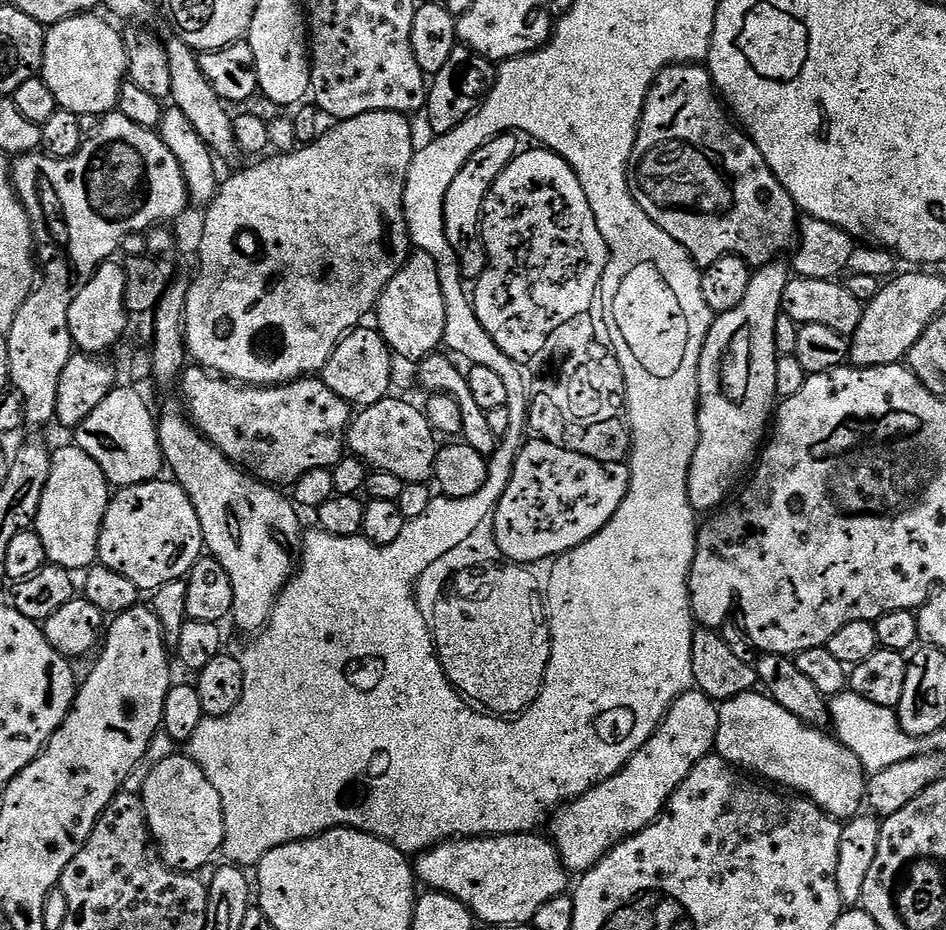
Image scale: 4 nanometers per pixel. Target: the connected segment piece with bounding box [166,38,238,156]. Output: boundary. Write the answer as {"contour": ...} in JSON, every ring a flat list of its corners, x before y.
{"contour":[[173,38,172,41,167,41,166,51,170,62,171,103,190,118,191,125,211,149,214,149,220,156,221,154,224,156,237,155,232,116,230,112,227,112,229,109,226,107,225,101,221,100,220,95,214,90,214,86,210,86,210,82,206,82,206,74,202,74,197,49,191,48,185,40]]}

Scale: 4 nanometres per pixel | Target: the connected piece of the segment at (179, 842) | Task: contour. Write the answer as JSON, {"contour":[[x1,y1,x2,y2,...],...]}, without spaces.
{"contour":[[187,754,166,757,144,783,142,793,148,828,169,868,189,874,199,873,224,846,224,811,218,790,210,786,210,778]]}

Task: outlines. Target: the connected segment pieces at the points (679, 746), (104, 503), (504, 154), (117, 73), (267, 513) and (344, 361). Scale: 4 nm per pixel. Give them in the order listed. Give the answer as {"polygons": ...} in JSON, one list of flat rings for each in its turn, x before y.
{"polygons":[[[683,692,672,703,668,713,664,715,663,722,656,727,656,733,630,758,630,762,626,762,621,772,608,780,601,780,598,786,594,786,586,794,582,794,576,800,569,800,567,804,561,804,551,813,550,839,560,851,560,860,569,873,589,872,614,845,629,840,634,834,650,827,667,808,668,800,678,790,678,786,686,782,692,767,715,749,719,717,717,701,709,698,705,692]],[[75,446,52,452,50,478,42,494,34,530,46,546,48,563,69,570,87,570,97,563,100,554,100,531,106,518,110,485,102,466]],[[476,144,468,156,464,156,464,164,456,168,456,176,448,180,450,190,446,190,444,199,444,221,446,222,446,238,454,250,460,263,460,272,465,281,476,282,488,268,487,251,481,236,481,220,484,217,484,203,491,188,503,179,509,170,514,157,513,150]],[[100,14,71,16,51,25,44,37,42,79,54,90,57,105,65,112,87,118,103,118,120,103,120,91,128,76,125,37,111,28]],[[179,403,168,405,158,416,158,438,164,455,167,471,174,477,182,491,190,498,198,518,202,522,205,549,230,574,234,586,231,623,236,623,244,632,256,634,267,625,272,617,272,607,280,592,288,585,297,567,302,552,302,531,297,505,283,496,279,487,265,484,249,474,241,465,233,464,192,423,187,411]],[[361,326,352,329,332,351,322,370,322,379,347,404,357,409,369,408,391,393,388,391,392,388,392,360,394,353,379,331,372,326]]]}

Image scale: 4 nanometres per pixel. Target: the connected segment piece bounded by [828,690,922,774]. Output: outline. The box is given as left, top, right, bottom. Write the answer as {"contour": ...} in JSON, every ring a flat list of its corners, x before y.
{"contour":[[845,690,831,697,828,714,830,728,836,739,846,746,846,750,854,754,854,758,858,758,865,773,886,770,897,762,906,762,910,758,921,755,921,741,915,736,906,734,906,730,902,730,894,708,878,706,878,702,870,702,870,698,862,698,862,694]]}

